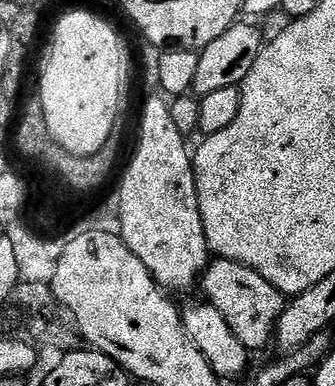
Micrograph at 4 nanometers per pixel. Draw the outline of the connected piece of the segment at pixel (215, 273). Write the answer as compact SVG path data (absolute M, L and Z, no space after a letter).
M213 257L204 269L202 286L207 305L218 308L230 324L230 332L242 340L242 344L249 352L256 352L263 348L267 342L271 343L276 336L276 325L286 305L286 296L266 276L258 276L254 268L246 268L246 264L238 264L234 260Z

